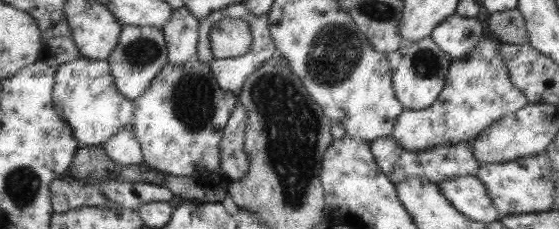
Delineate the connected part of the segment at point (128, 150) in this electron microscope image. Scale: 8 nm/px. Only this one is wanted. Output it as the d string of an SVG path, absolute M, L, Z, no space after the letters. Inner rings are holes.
M132 125L119 130L101 148L119 165L137 165L144 161L142 148L134 136Z

